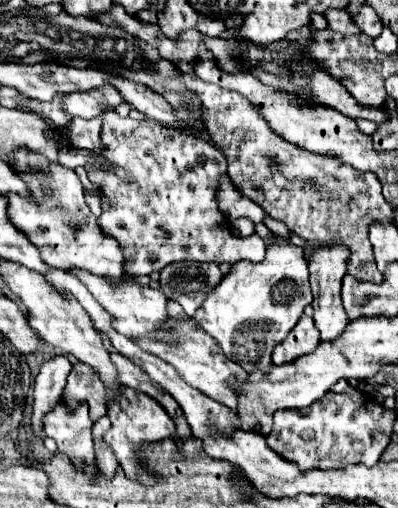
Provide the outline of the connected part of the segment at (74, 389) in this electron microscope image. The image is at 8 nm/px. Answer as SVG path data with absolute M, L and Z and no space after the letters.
M79 362L73 366L67 376L67 386L63 394L69 404L87 402L93 422L107 414L107 388L97 376L97 372L93 372L93 368L89 368L87 364Z

